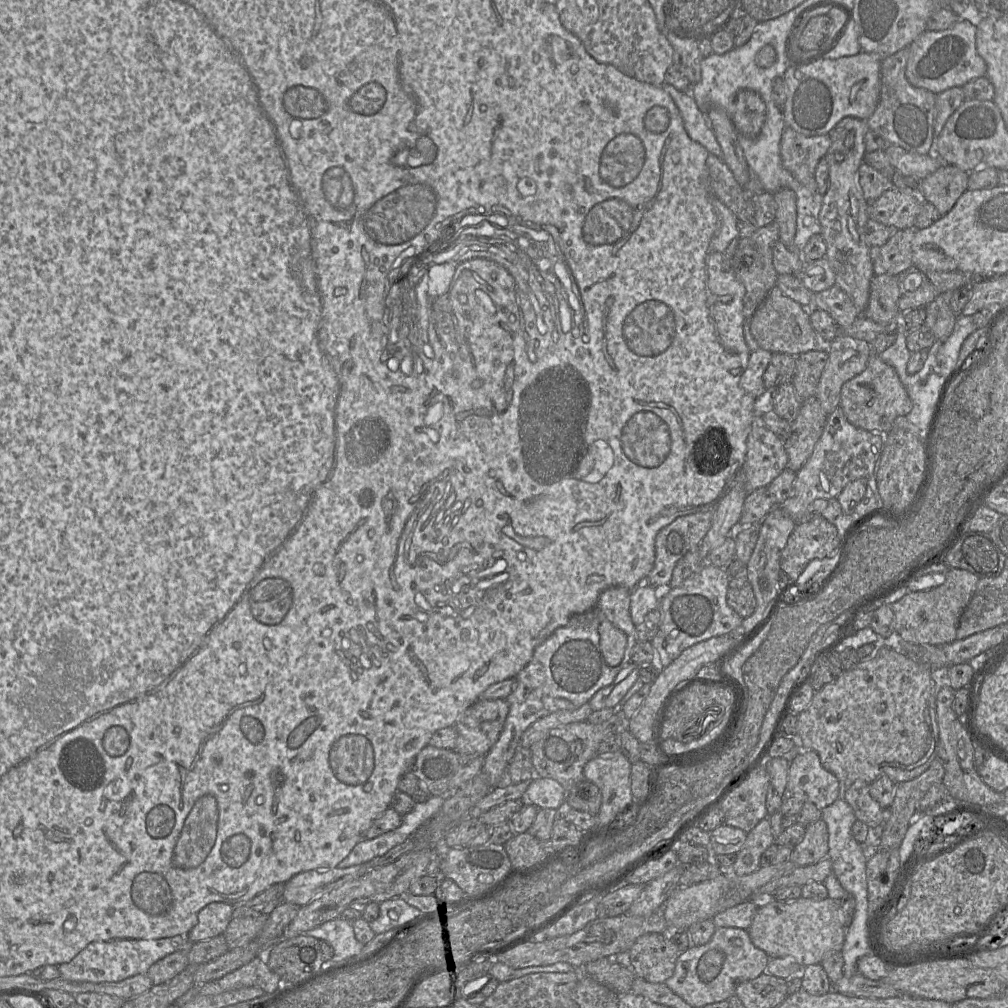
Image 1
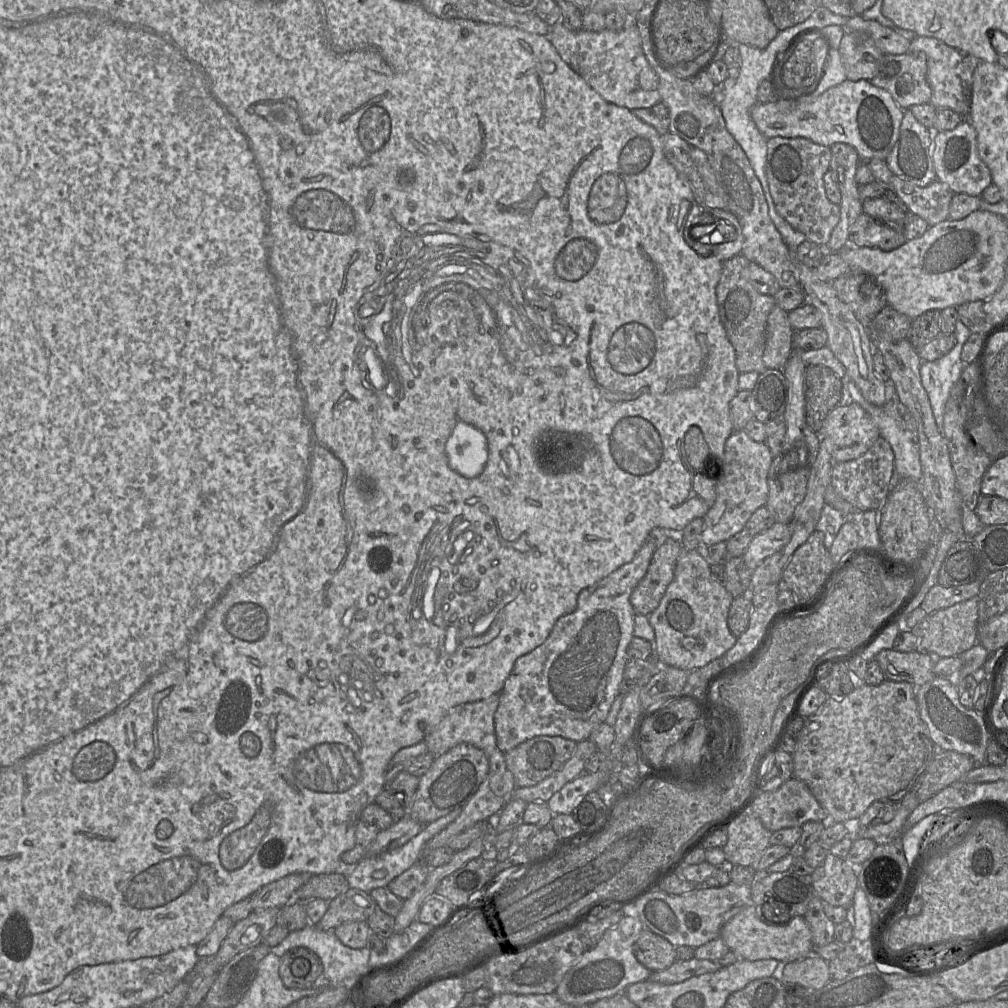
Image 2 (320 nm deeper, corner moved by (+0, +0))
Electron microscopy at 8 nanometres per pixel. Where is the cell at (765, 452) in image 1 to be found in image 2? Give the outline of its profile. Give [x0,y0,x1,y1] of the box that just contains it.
[701,430,772,548]

